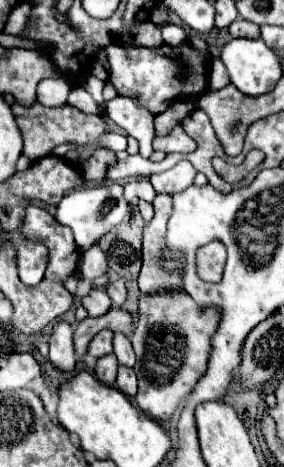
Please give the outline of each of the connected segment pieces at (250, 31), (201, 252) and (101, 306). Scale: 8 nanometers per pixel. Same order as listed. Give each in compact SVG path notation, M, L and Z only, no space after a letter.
M237 18L237 20L229 26L229 32L231 32L231 36L235 36L235 38L259 38L259 36L261 36L259 26L257 26L257 24L251 24L249 20L243 20L243 18Z
M213 240L211 244L205 244L203 248L197 250L197 274L205 282L219 282L225 266L225 256L227 248Z
M93 288L83 300L81 304L85 306L85 310L89 312L89 316L101 316L111 308L111 298L107 296L107 292L103 288Z

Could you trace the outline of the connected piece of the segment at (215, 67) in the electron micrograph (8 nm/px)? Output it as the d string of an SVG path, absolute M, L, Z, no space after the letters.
M211 60L211 70L209 70L209 88L215 90L215 88L223 88L229 84L229 76L227 76L227 70L225 66L221 64L221 60Z

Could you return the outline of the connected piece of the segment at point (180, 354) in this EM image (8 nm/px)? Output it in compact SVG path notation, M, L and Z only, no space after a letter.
M165 290L155 294L141 294L139 298L139 322L131 336L131 344L137 354L133 366L139 392L135 396L137 406L155 420L169 420L179 402L191 394L191 388L199 382L199 376L207 370L211 354L211 336L219 326L219 308L201 308L183 290Z

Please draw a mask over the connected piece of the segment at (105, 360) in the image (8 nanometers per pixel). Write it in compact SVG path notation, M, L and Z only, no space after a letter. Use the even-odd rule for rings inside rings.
M109 354L109 356L103 356L97 360L97 366L95 366L95 376L99 382L111 386L115 384L115 376L117 376L117 368L119 368L119 362L115 358L115 354Z

